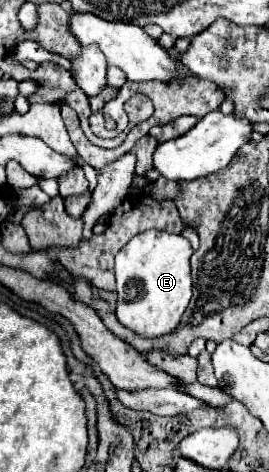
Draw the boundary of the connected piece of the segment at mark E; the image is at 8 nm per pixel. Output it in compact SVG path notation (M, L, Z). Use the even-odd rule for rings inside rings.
M144 231L134 235L116 255L116 315L120 323L144 337L172 333L192 297L192 253L190 241L180 235L170 235L166 231Z

